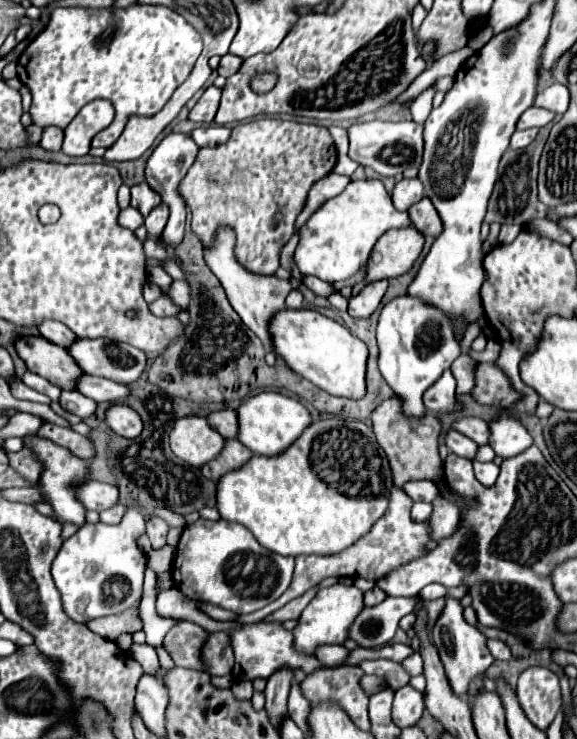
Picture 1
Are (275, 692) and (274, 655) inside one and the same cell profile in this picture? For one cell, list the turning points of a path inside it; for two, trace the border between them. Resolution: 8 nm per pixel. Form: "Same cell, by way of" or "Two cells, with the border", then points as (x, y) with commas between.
Two cells, with the border (267, 679), (269, 679), (277, 670), (280, 670), (284, 665), (290, 665), (290, 667), (294, 671)

